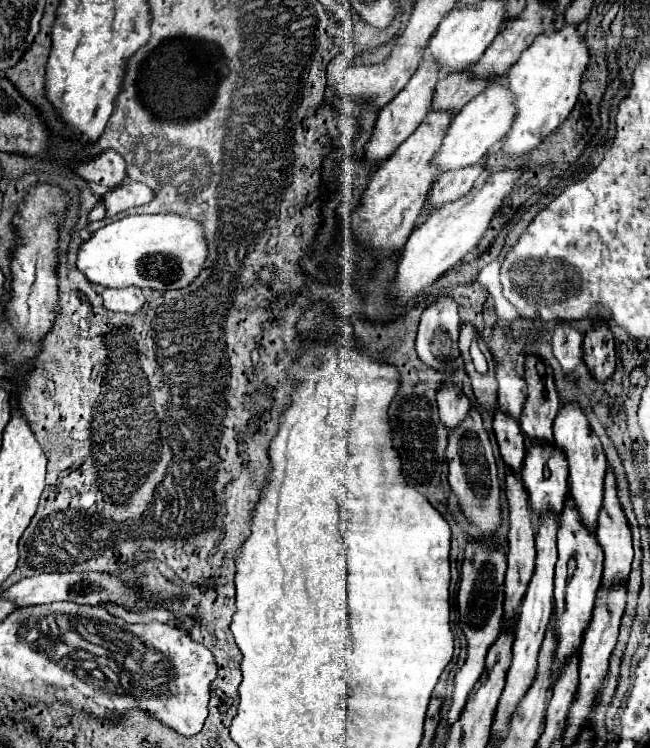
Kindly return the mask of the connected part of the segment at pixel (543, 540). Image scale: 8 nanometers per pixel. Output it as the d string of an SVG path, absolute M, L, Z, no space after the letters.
M545 512L541 516L541 524L537 530L537 560L535 560L535 574L531 578L531 584L527 586L527 592L523 596L523 604L519 606L517 614L517 628L515 628L515 642L513 642L513 662L507 672L507 684L505 690L499 698L497 714L495 714L495 724L497 726L507 726L507 720L511 718L515 706L519 700L527 694L527 688L531 686L535 678L535 668L537 668L537 654L539 654L539 644L543 642L543 632L551 620L553 612L553 570L557 562L557 552L555 552L555 534L557 534L557 520L553 512Z

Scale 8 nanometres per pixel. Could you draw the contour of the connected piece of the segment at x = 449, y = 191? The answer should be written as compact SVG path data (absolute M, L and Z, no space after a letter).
M485 158L469 168L459 168L459 170L447 170L437 176L431 188L431 202L433 206L443 206L451 200L457 200L463 196L467 190L473 188L473 184L481 178L485 170Z

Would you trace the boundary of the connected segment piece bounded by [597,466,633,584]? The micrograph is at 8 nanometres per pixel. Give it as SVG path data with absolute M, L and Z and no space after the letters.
M607 466L605 472L605 490L603 490L603 506L597 518L597 540L605 552L605 570L603 584L611 580L611 576L629 576L633 546L631 546L631 528L621 508L617 496L617 482L613 470Z

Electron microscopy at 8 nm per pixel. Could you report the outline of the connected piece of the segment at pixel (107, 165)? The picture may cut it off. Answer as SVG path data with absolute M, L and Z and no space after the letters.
M107 150L107 154L101 154L99 158L85 164L75 164L73 168L85 180L103 184L107 188L117 188L127 178L125 160L115 150Z

